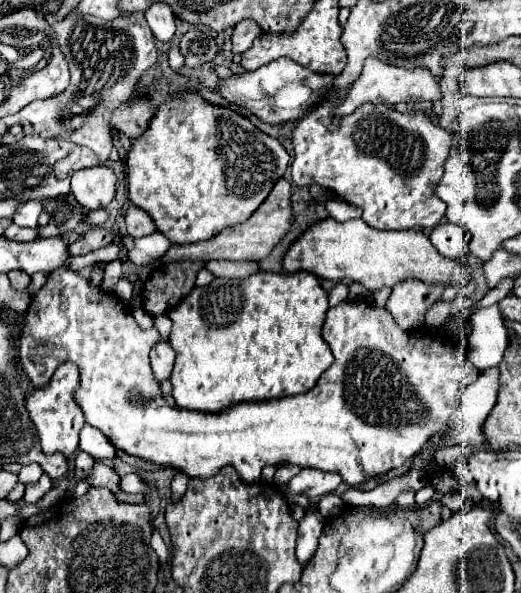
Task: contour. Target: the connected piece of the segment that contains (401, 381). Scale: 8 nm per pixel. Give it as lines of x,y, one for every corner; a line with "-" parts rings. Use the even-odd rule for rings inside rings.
55,269
27,311
21,335
21,365
33,387
43,387
61,363
77,363
81,369
77,403
87,423
109,437
117,449
157,465
171,465
189,477
201,479
213,477
225,465
233,465
247,483
259,481
265,465
281,463
337,471
347,485
359,485
373,475
385,475
415,457
427,439
447,425
465,387
479,377
479,371
467,359
465,343
453,345
443,337
403,331
389,311
375,307
371,301
345,301
339,307
331,307
323,325
323,337
335,361
307,393
263,403
237,403
219,413
181,411
167,405
149,367
149,351
161,339
159,333
155,329
143,331
117,295
89,289
87,279
79,273
-
39,343
47,345
47,357
33,355

